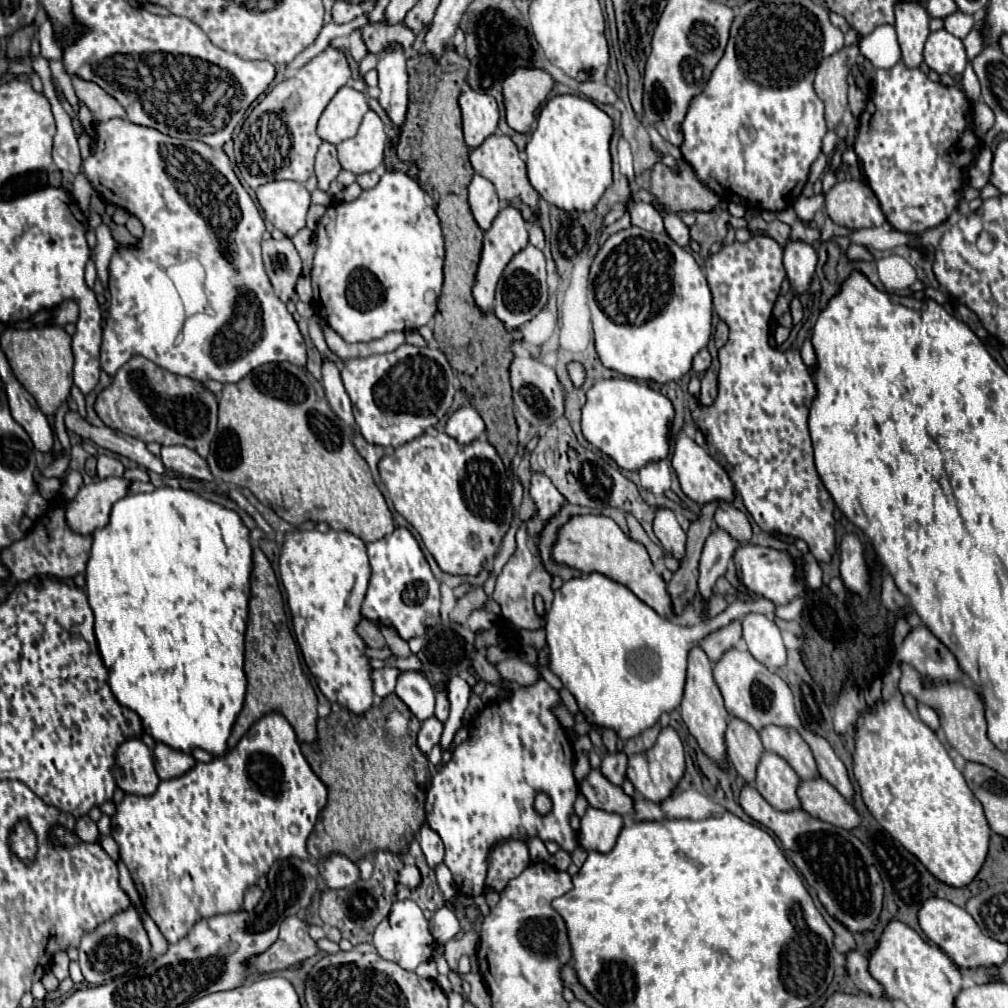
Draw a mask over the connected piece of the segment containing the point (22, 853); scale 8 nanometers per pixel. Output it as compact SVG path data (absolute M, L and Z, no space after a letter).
M19 821L9 835L9 849L23 863L33 863L37 857L37 837L27 821Z

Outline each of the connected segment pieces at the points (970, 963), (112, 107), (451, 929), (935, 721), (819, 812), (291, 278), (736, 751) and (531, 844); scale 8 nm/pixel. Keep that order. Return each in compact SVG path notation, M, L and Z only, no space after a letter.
M929 897L919 907L917 919L919 919L923 933L929 937L929 941L933 941L937 947L941 947L963 969L965 967L967 969L993 967L993 965L1001 965L1007 959L1007 945L1003 945L999 941L991 941L991 937L983 937L979 925L975 925L973 917L965 909L957 907L955 903L951 903L947 899Z
M71 77L71 81L73 81L79 101L83 101L89 107L95 121L105 123L109 119L125 117L123 107L113 97L107 97L107 93L103 93L103 89L99 89L97 85L91 85L89 81L79 81L79 77Z
M441 907L433 919L429 921L429 927L431 927L431 935L435 939L447 939L451 941L457 933L459 933L459 921L455 917L455 913L447 907Z
M918 703L918 714L920 719L933 731L940 728L940 719L937 713L931 707Z
M823 777L803 779L797 789L801 807L821 821L839 825L843 829L855 829L859 825L859 815L849 805L849 801Z
M269 239L261 243L263 247L263 263L265 271L271 279L271 285L275 289L275 295L287 303L295 293L297 277L301 275L301 259L291 243L291 239Z
M731 717L727 721L725 745L727 745L729 763L749 785L753 785L755 783L755 767L759 763L761 753L765 751L763 743L759 739L759 733L745 721Z
M531 837L527 841L527 847L531 853L531 861L547 861L549 859L549 853L547 853L547 849L539 837Z

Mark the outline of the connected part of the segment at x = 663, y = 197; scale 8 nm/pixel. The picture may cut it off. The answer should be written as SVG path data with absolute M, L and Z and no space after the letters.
M677 161L677 165L679 171L663 163L655 163L651 169L649 193L655 197L653 207L661 217L687 211L711 213L719 207L721 199L695 177L691 167L685 161Z

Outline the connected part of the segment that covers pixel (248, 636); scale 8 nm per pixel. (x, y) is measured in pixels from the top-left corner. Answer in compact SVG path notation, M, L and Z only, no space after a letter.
M253 549L253 591L249 599L249 619L245 633L245 673L247 673L247 697L245 705L235 721L235 729L229 737L229 749L239 743L247 729L263 715L277 711L295 729L297 739L313 743L317 737L317 695L309 679L305 677L299 661L297 643L289 631L287 615L283 609L283 597L277 585L275 571L261 549Z

